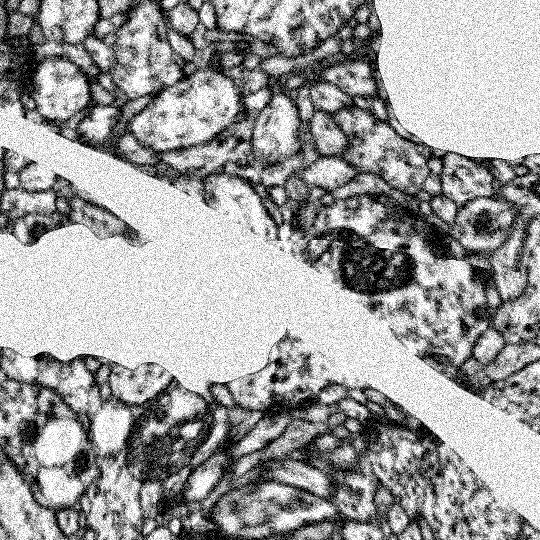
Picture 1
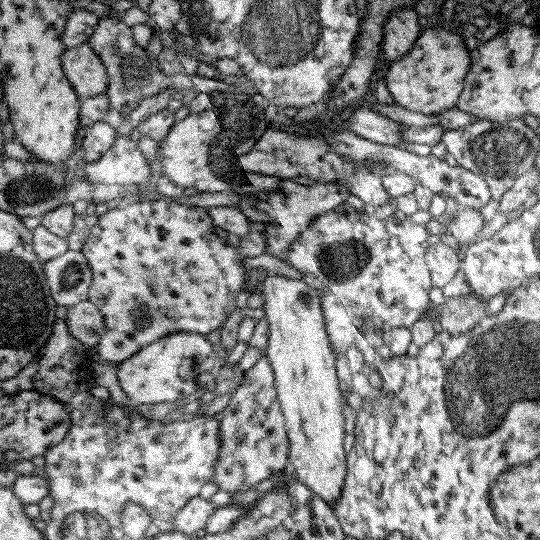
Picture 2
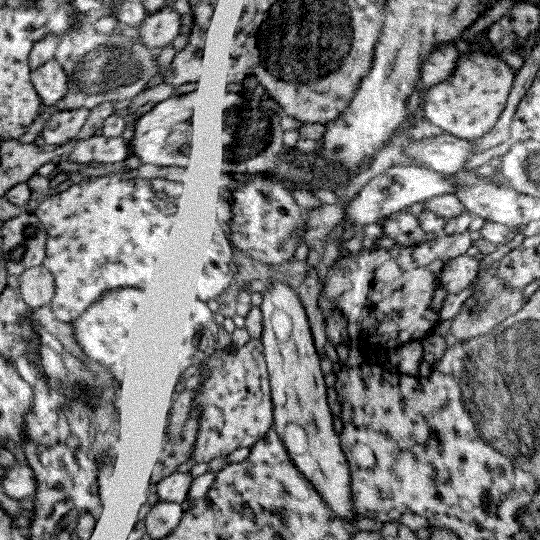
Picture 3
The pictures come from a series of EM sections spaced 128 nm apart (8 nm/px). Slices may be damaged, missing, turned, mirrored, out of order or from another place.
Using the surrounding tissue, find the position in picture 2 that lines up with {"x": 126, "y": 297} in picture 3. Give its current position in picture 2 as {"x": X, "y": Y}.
{"x": 178, "y": 337}

